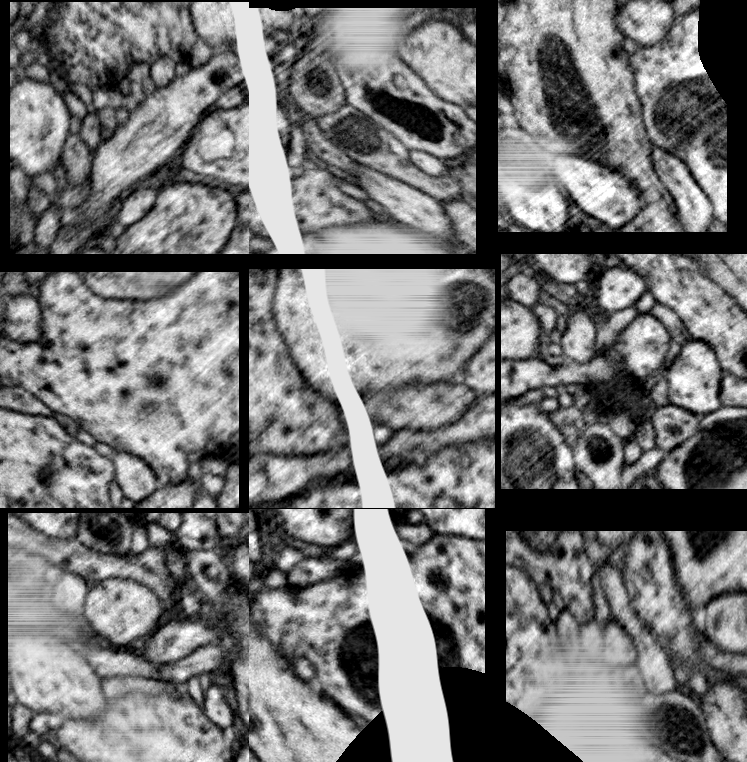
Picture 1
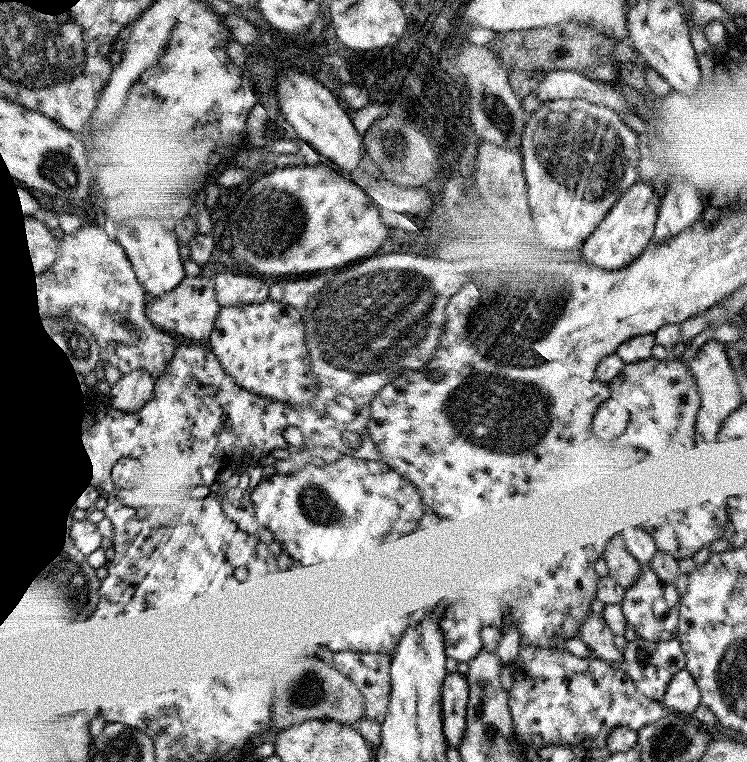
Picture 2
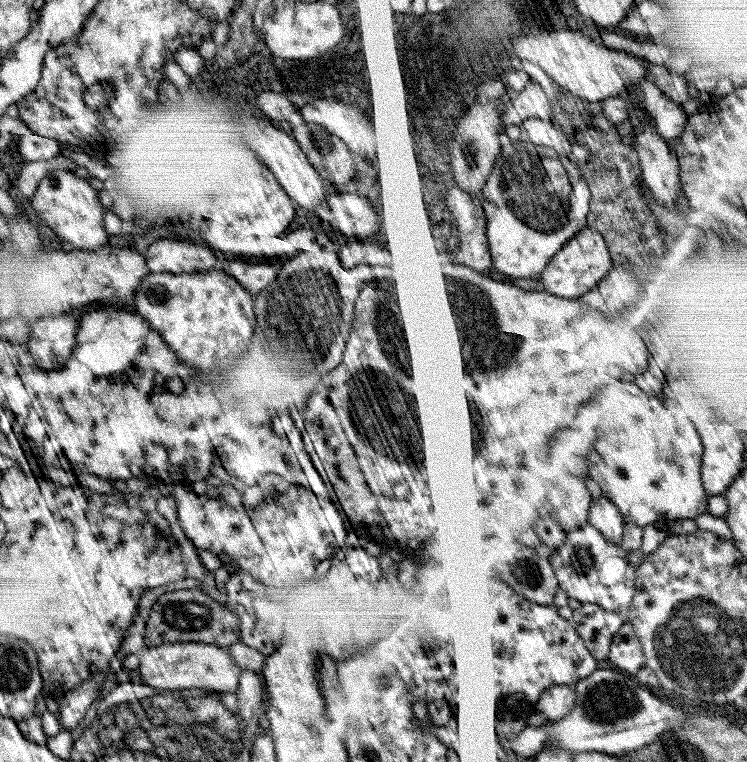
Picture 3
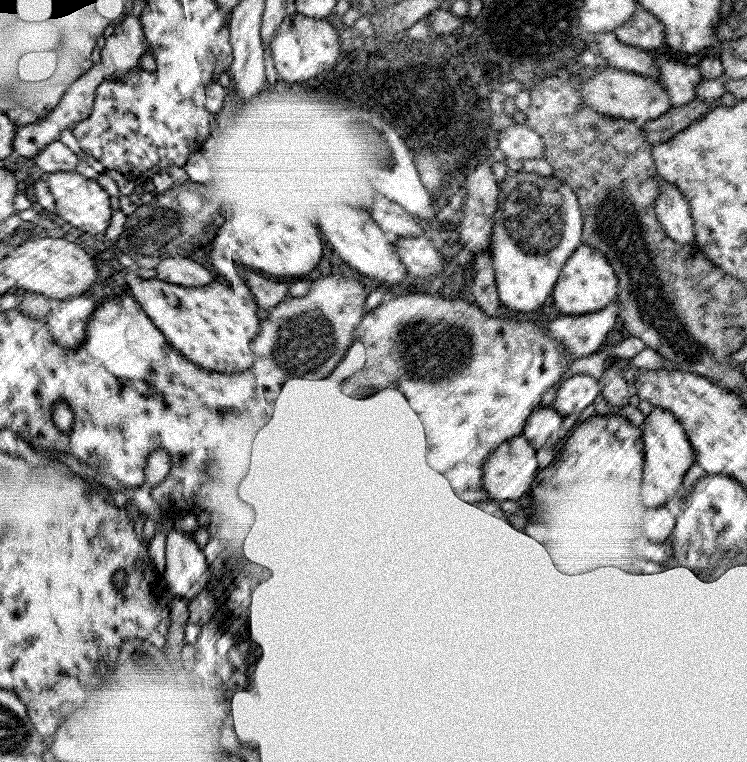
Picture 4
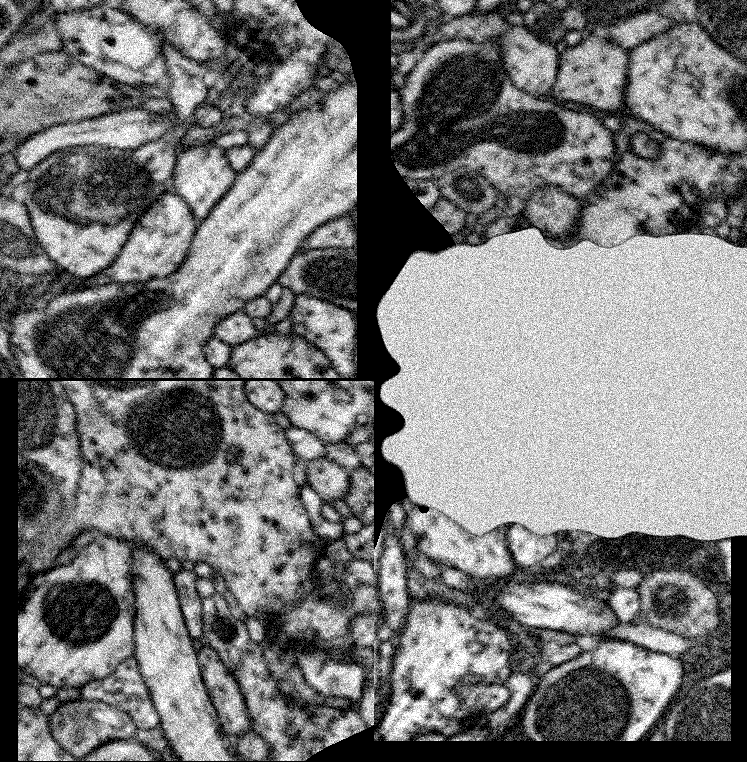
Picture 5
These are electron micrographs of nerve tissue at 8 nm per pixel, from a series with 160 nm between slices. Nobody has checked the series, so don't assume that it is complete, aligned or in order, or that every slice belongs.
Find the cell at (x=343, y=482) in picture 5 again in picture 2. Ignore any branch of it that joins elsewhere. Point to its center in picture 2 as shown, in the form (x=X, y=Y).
(x=622, y=567)

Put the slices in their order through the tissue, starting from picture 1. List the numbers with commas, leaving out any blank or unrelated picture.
1, 4, 3, 2, 5

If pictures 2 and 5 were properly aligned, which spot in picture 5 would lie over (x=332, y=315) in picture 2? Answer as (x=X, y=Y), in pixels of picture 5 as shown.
(x=719, y=8)

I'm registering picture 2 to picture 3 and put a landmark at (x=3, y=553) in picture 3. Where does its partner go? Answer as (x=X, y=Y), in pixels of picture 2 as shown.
(x=104, y=568)

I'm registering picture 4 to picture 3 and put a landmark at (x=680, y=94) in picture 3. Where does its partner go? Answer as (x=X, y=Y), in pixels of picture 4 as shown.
(x=694, y=107)

